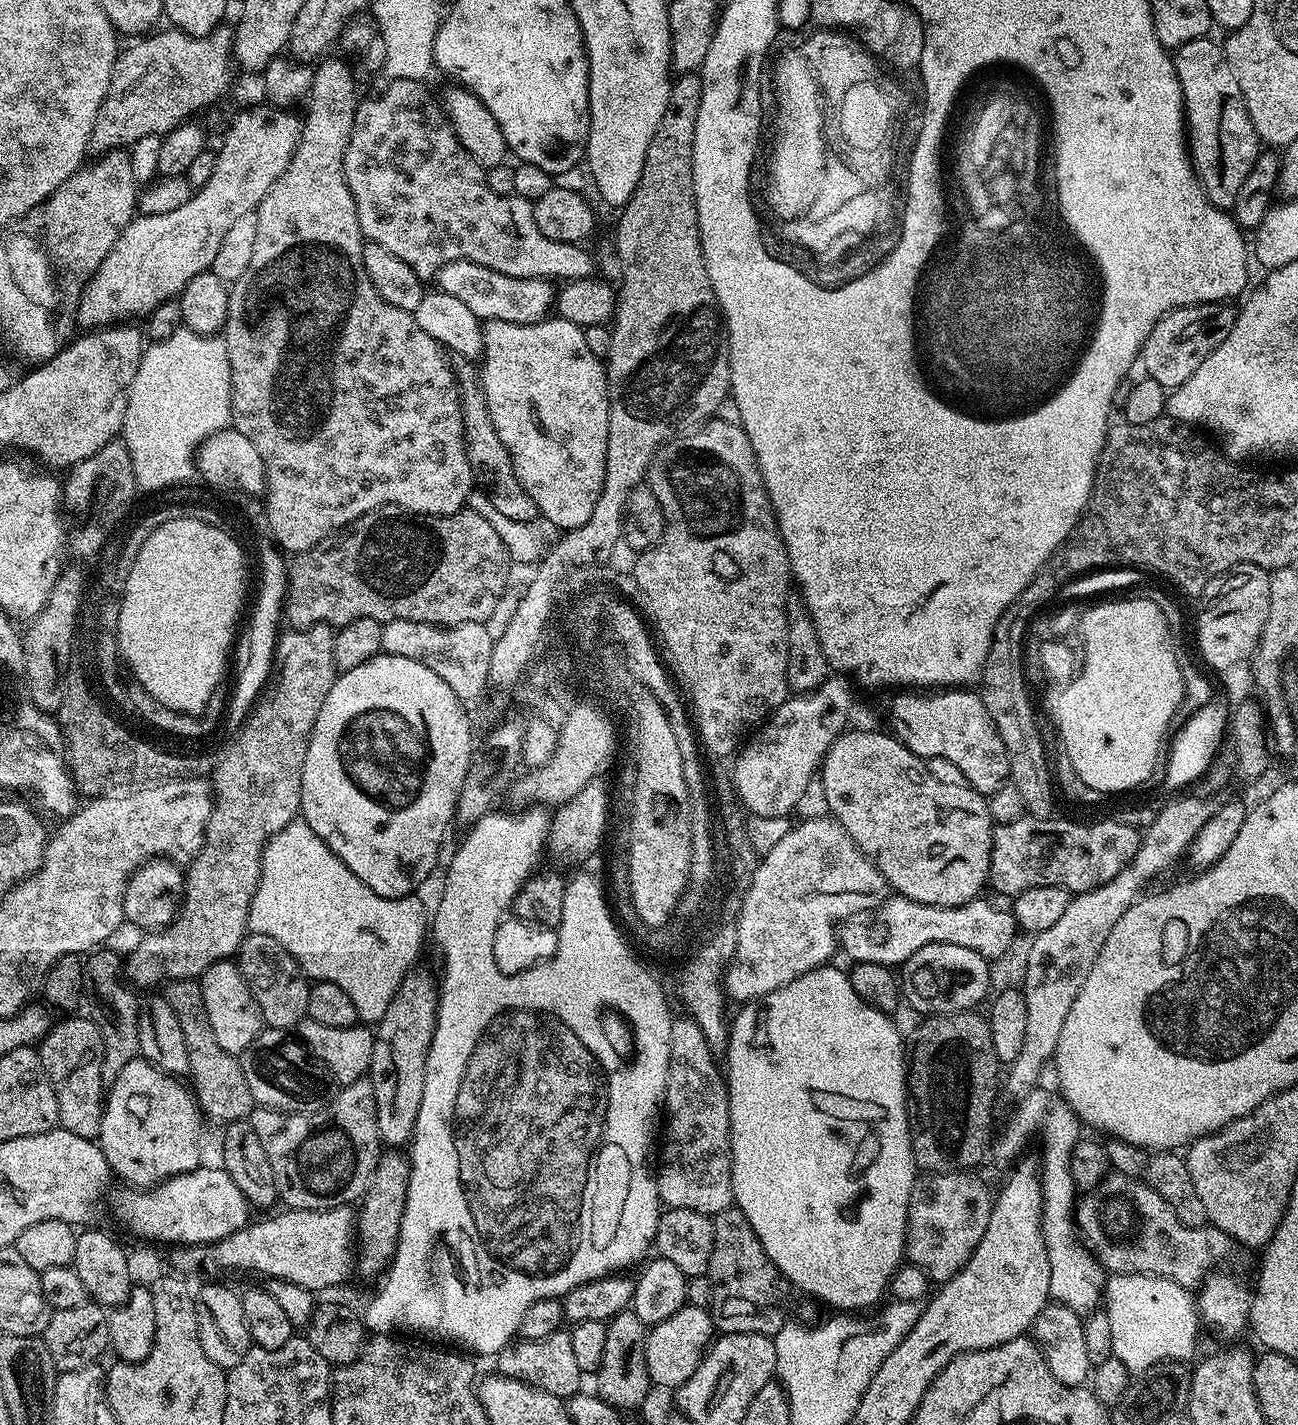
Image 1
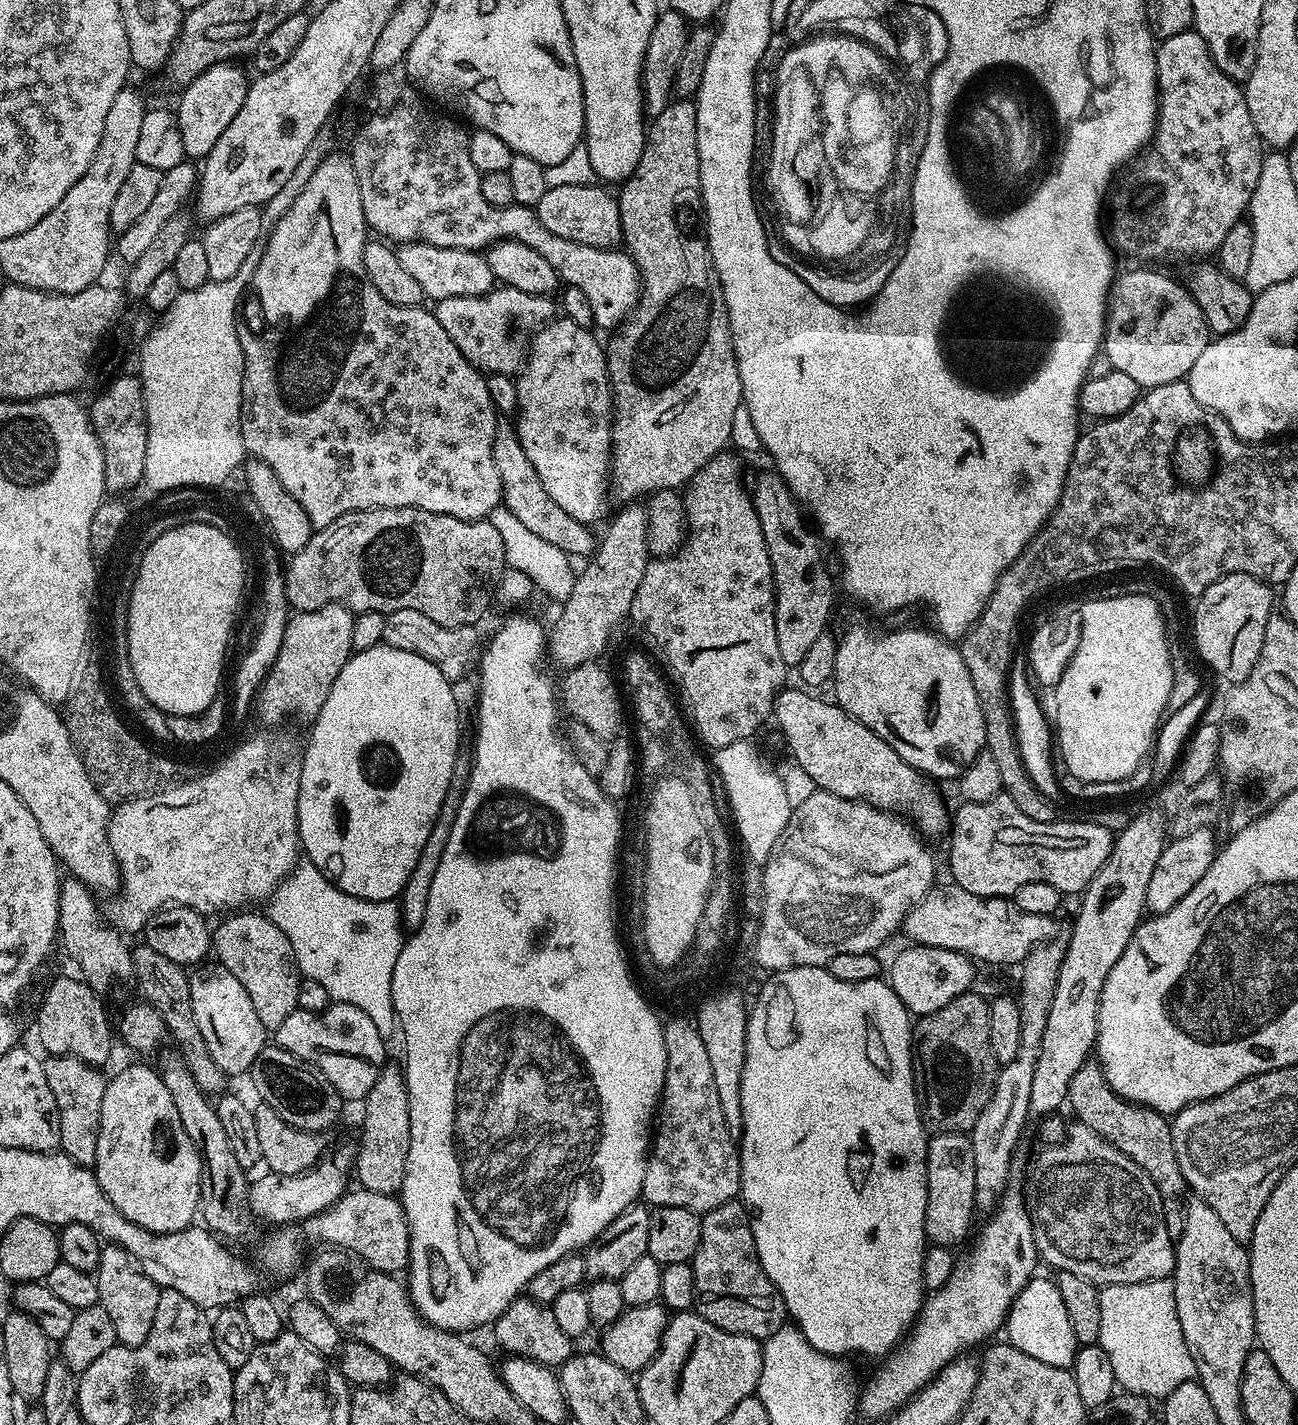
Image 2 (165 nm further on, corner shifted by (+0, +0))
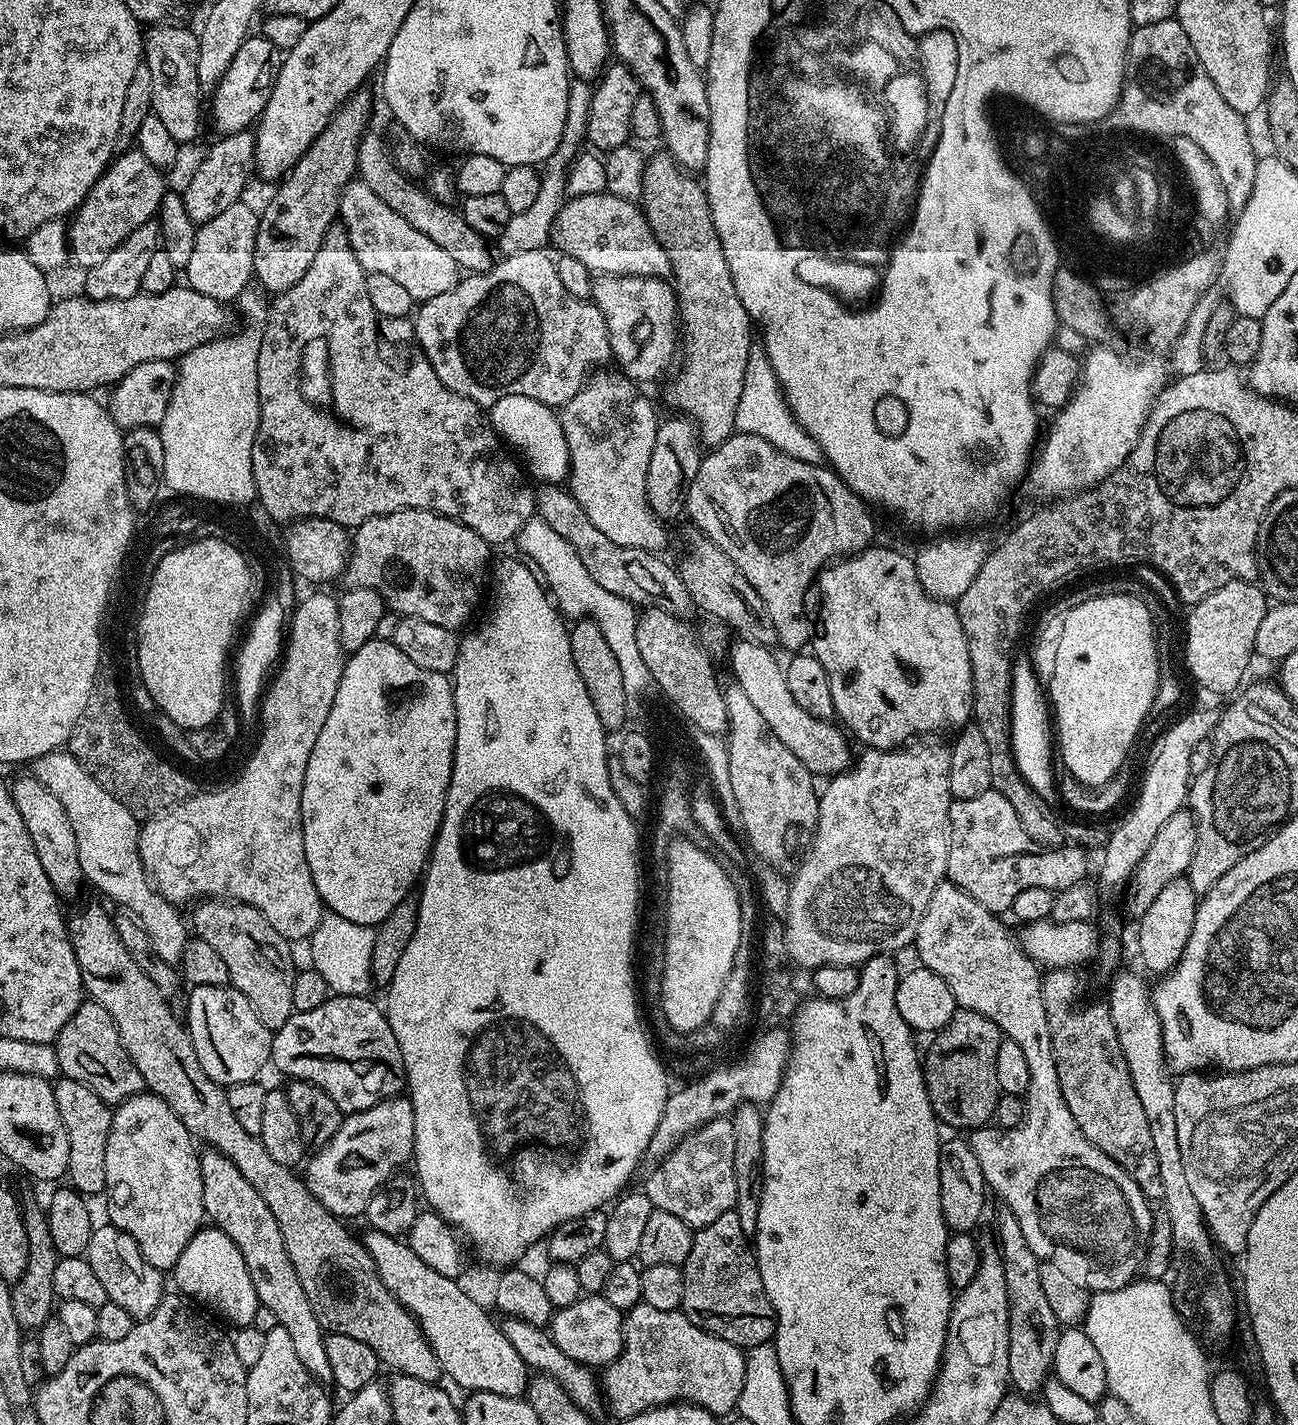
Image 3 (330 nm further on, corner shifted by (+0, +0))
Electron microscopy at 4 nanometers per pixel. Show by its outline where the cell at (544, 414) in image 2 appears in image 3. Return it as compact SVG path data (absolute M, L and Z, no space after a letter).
M600 370L585 383L584 388L570 402L559 409L562 434L566 434L566 446L570 450L572 463L566 481L572 497L586 510L586 518L623 548L637 548L649 554L660 554L668 544L665 521L652 512L646 494L646 476L650 466L650 450L654 450L654 434L658 423L656 408L639 392L637 385L619 371Z

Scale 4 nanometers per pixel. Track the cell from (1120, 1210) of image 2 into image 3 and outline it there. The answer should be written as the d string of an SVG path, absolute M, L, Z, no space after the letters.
M941 882L932 892L928 909L926 914L922 914L922 922L918 926L914 941L916 956L920 959L917 961L923 967L929 968L934 974L938 974L938 978L942 978L942 982L946 982L946 986L950 986L950 994L955 998L957 1005L962 1008L973 1008L978 1014L990 1018L990 1022L998 1025L1001 1033L1007 1039L1018 1042L1019 1048L1026 1054L1026 1063L1030 1065L1030 1086L1026 1097L1024 1121L1017 1128L1001 1130L995 1126L985 1126L971 1129L970 1135L967 1137L968 1145L974 1150L974 1158L978 1158L978 1166L982 1166L985 1185L991 1191L993 1188L1004 1199L1003 1203L1012 1211L1014 1218L1018 1218L1018 1226L1022 1226L1022 1235L1026 1238L1026 1243L1030 1245L1030 1250L1034 1250L1034 1254L1039 1260L1045 1264L1059 1266L1070 1279L1078 1282L1078 1286L1088 1289L1093 1294L1125 1288L1126 1285L1133 1283L1141 1275L1144 1267L1144 1259L1148 1253L1148 1244L1152 1233L1152 1206L1142 1194L1138 1182L1134 1182L1134 1178L1130 1178L1130 1174L1126 1174L1126 1170L1121 1164L1114 1162L1106 1154L1102 1154L1102 1150L1095 1148L1086 1138L1086 1134L1082 1134L1078 1122L1074 1122L1074 1114L1070 1114L1070 1106L1066 1106L1066 1098L1062 1098L1062 1090L1058 1086L1058 1066L1054 1066L1052 1024L1048 1020L1046 1006L1044 1005L1041 969L1036 961L1025 954L1023 947L1017 941L1016 944L1012 941L1011 934L1004 929L1004 924L1000 920L1003 919L997 913L986 910L986 906L982 906L982 902L974 902L974 898L970 898L970 894L962 891L957 884Z

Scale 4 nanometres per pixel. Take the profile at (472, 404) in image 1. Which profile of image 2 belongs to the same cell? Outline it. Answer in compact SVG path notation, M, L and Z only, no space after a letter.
M504 418L499 421L494 438L494 462L498 466L498 478L502 478L502 490L504 498L503 507L519 518L529 530L538 534L546 542L558 546L570 557L591 557L598 547L597 537L592 537L593 529L587 524L578 522L571 514L566 514L550 494L546 494L546 486L542 486L542 478L538 478L538 470L526 458L526 450L522 450L520 435L516 432L516 425L511 419Z

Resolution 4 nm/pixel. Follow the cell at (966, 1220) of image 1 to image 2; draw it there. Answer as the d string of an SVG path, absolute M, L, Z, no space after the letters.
M936 1134L928 1141L928 1205L924 1219L924 1235L933 1245L955 1249L972 1228L972 1215L977 1215L974 1196L974 1158L972 1141L960 1134Z

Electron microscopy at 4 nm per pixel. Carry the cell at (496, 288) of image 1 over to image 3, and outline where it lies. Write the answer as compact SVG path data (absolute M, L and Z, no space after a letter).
M359 182L347 184L340 196L338 216L365 273L377 272L395 278L416 302L438 298L438 294L446 294L446 290L456 285L458 269L454 258L450 258L442 246L430 242L426 234L414 230L406 218L398 218L398 214L394 214L370 186Z

